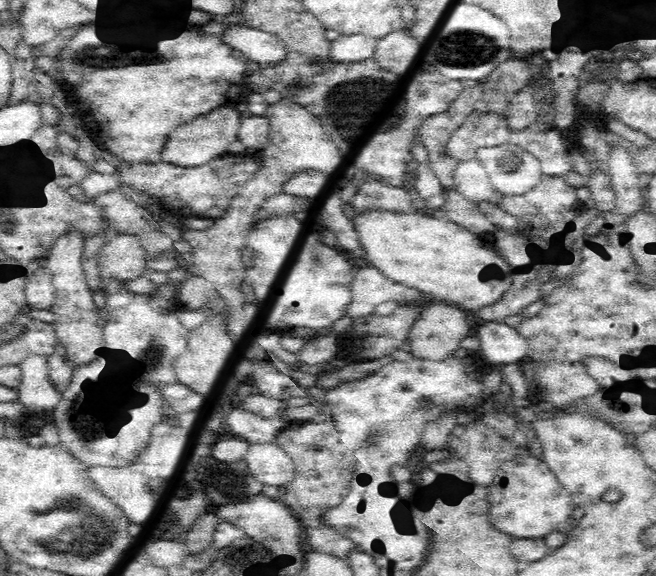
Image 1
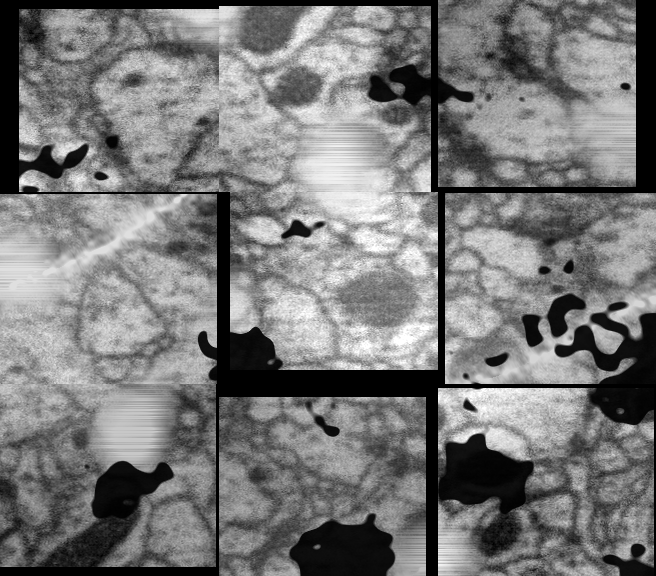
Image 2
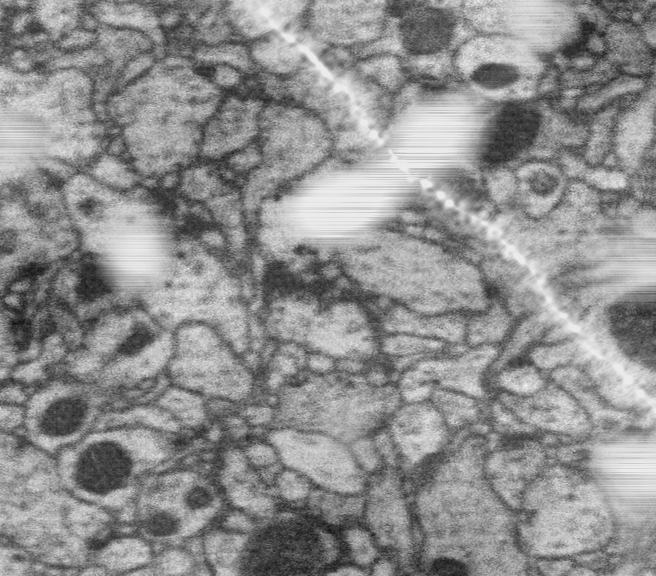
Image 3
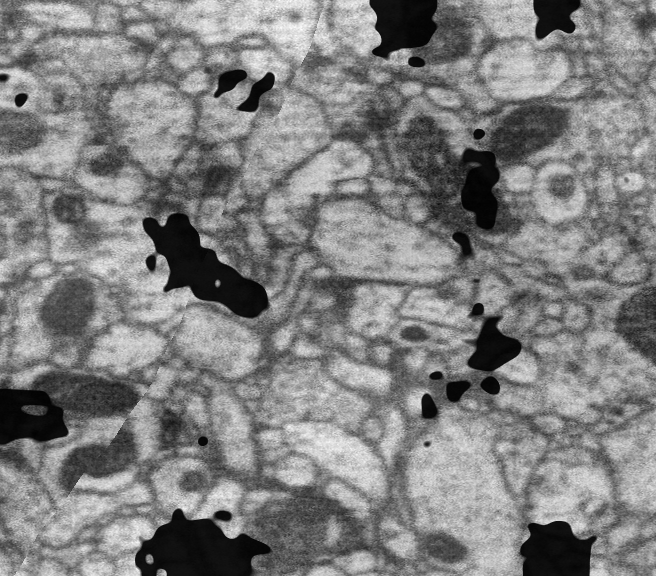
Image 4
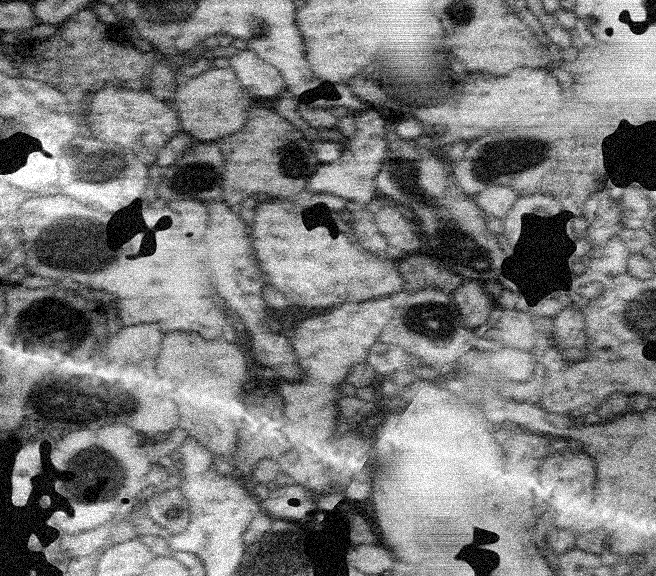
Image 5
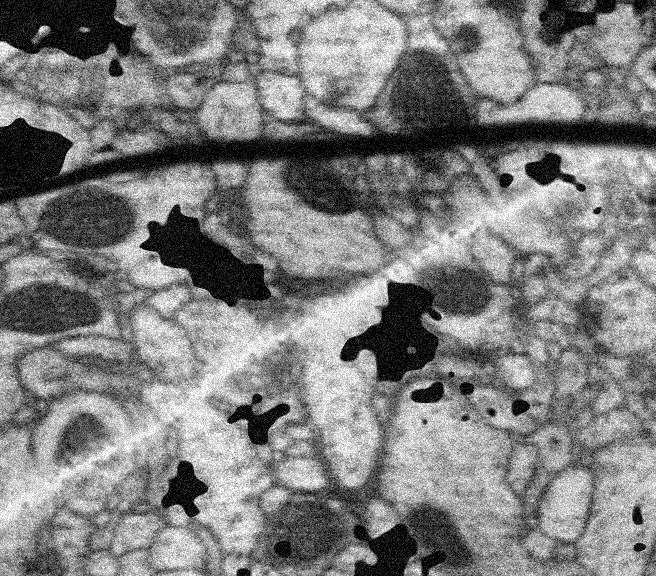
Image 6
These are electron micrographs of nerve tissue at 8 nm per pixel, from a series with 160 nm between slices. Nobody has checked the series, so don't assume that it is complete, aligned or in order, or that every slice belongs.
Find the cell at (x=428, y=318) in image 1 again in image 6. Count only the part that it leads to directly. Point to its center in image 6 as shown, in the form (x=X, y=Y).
(x=496, y=259)

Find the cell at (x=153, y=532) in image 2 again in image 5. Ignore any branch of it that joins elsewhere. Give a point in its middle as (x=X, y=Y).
(x=214, y=370)

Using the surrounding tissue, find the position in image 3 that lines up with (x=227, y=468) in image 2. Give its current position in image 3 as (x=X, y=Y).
(x=472, y=267)

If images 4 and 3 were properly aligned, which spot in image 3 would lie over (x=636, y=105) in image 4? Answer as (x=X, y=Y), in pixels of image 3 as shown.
(x=623, y=108)

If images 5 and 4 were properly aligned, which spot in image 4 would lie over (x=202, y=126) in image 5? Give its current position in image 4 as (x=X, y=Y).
(x=215, y=124)

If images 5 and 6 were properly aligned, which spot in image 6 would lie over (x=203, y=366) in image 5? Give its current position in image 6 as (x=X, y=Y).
(x=213, y=337)

